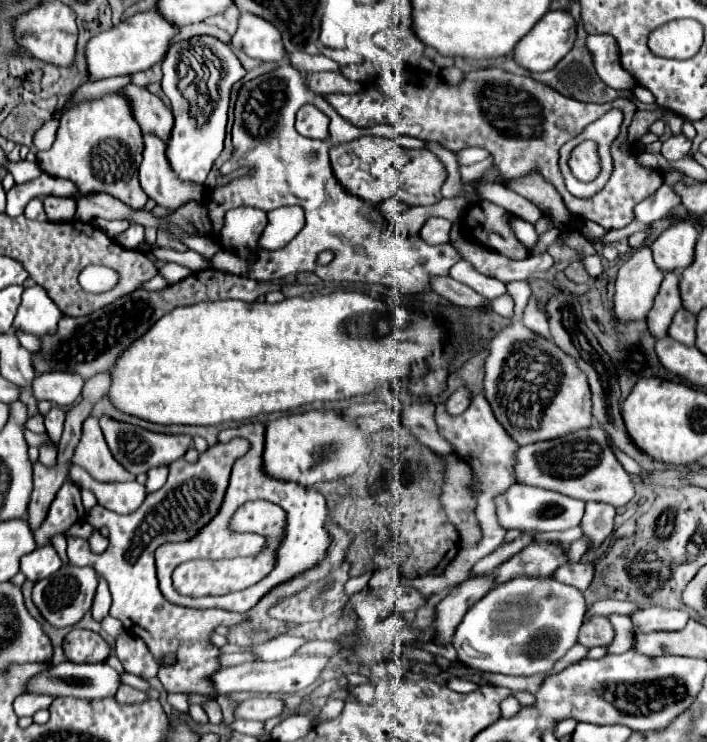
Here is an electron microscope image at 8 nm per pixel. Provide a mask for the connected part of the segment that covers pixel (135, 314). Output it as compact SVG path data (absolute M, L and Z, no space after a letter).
M215 268L193 272L185 280L177 284L169 284L167 288L157 290L157 292L135 290L89 316L81 316L81 318L63 316L59 320L55 334L41 336L41 350L33 354L33 368L37 374L75 372L83 380L89 380L91 376L109 370L131 342L143 336L161 316L165 316L177 306L189 306L189 304L197 304L205 300L229 300L229 298L255 302L259 296L267 292L269 292L269 284L255 282L255 280L235 276L235 274L227 274Z

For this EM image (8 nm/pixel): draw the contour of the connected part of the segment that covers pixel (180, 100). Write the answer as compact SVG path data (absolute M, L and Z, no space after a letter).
M202 36L200 44L211 48L211 52L219 58L221 62L221 68L225 72L225 76L221 78L219 82L219 98L213 106L213 114L209 116L209 120L199 126L195 122L195 118L189 116L189 102L185 102L181 90L177 88L177 64L179 64L179 56L181 56L181 44L173 44L163 60L163 92L165 96L171 100L171 110L173 110L173 118L175 118L175 124L173 124L173 130L171 130L171 136L167 140L167 160L173 168L173 172L177 172L177 176L181 180L187 180L187 182L195 182L195 184L203 184L207 174L211 172L217 156L221 154L223 150L223 140L225 140L225 126L227 126L227 108L229 108L229 92L231 92L231 86L241 80L245 76L245 68L241 66L241 62L237 60L237 56L219 40L211 38L211 36Z

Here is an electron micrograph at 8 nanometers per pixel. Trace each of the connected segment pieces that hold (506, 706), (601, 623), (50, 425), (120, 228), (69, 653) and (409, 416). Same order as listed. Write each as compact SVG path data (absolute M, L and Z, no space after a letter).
M513 696L507 698L507 700L503 700L503 704L501 704L501 712L503 712L505 718L507 718L507 716L515 716L515 714L519 714L519 708L523 708L523 706L521 706L519 700L515 700Z
M591 616L583 622L577 642L583 644L585 648L593 648L593 646L609 646L613 638L615 630L605 616Z
M57 406L51 408L51 412L45 416L45 428L47 428L47 434L57 440L63 432L63 422L65 422L65 412Z
M95 220L95 225L109 238L115 239L119 234L127 230L127 228L129 227L129 222L126 220L120 221Z
M75 628L67 634L63 648L65 648L65 656L75 664L105 662L111 654L111 646L107 644L107 640L103 640L97 632L81 630L81 628Z
M411 404L403 408L403 424L415 434L415 438L429 446L431 450L435 450L437 454L443 452L451 452L455 454L455 448L451 448L447 444L447 440L443 440L443 436L439 436L437 424L435 424L435 404Z

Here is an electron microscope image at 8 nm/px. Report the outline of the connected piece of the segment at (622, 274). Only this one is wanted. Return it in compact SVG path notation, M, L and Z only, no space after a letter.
M649 246L639 248L621 268L615 282L613 312L619 320L643 320L663 282L663 272L653 262Z

